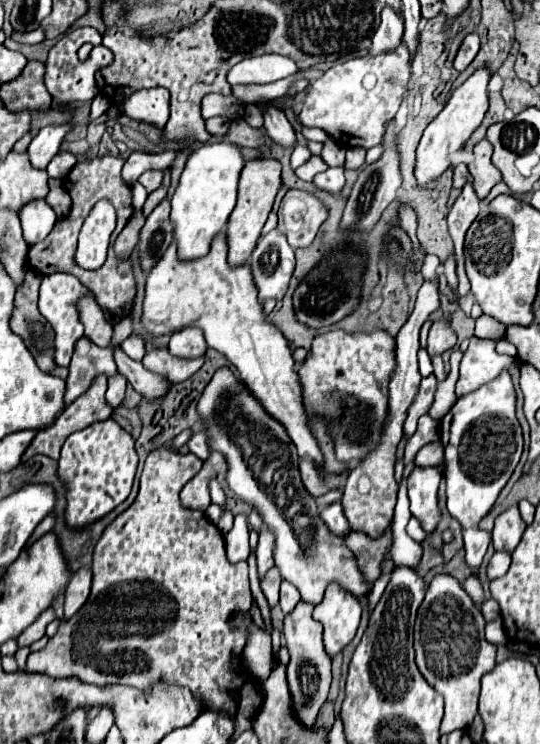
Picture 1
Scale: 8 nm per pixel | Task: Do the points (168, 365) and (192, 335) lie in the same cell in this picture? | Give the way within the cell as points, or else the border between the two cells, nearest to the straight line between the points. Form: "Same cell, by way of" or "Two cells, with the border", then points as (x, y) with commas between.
Two cells, with the border (166, 347), (169, 351), (169, 354), (172, 354), (177, 358), (189, 359), (200, 358), (201, 356), (204, 356)

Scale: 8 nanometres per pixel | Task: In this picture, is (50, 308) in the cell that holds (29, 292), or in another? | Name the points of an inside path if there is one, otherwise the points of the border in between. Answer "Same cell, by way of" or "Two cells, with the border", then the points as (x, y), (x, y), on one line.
Two cells, with the border (42, 275), (42, 282), (39, 290), (38, 307), (39, 312), (51, 323), (51, 326), (55, 331), (55, 362), (58, 364), (58, 366)

